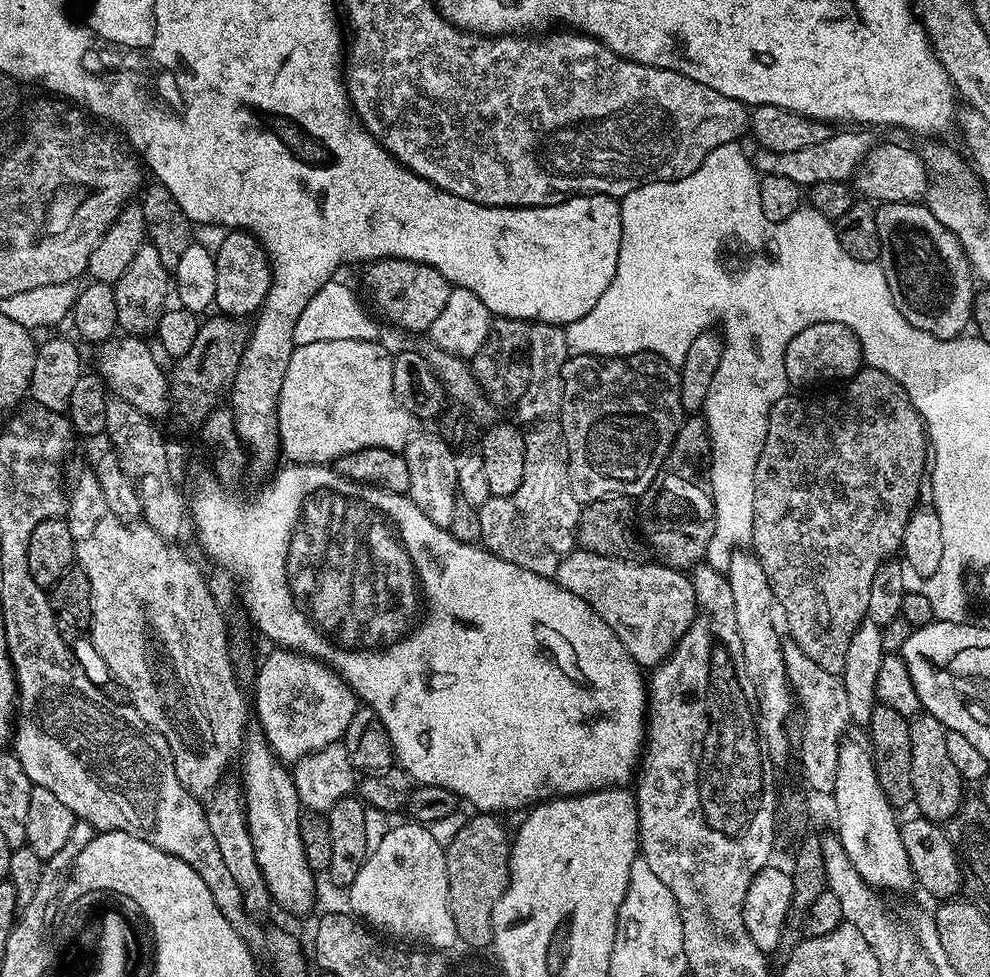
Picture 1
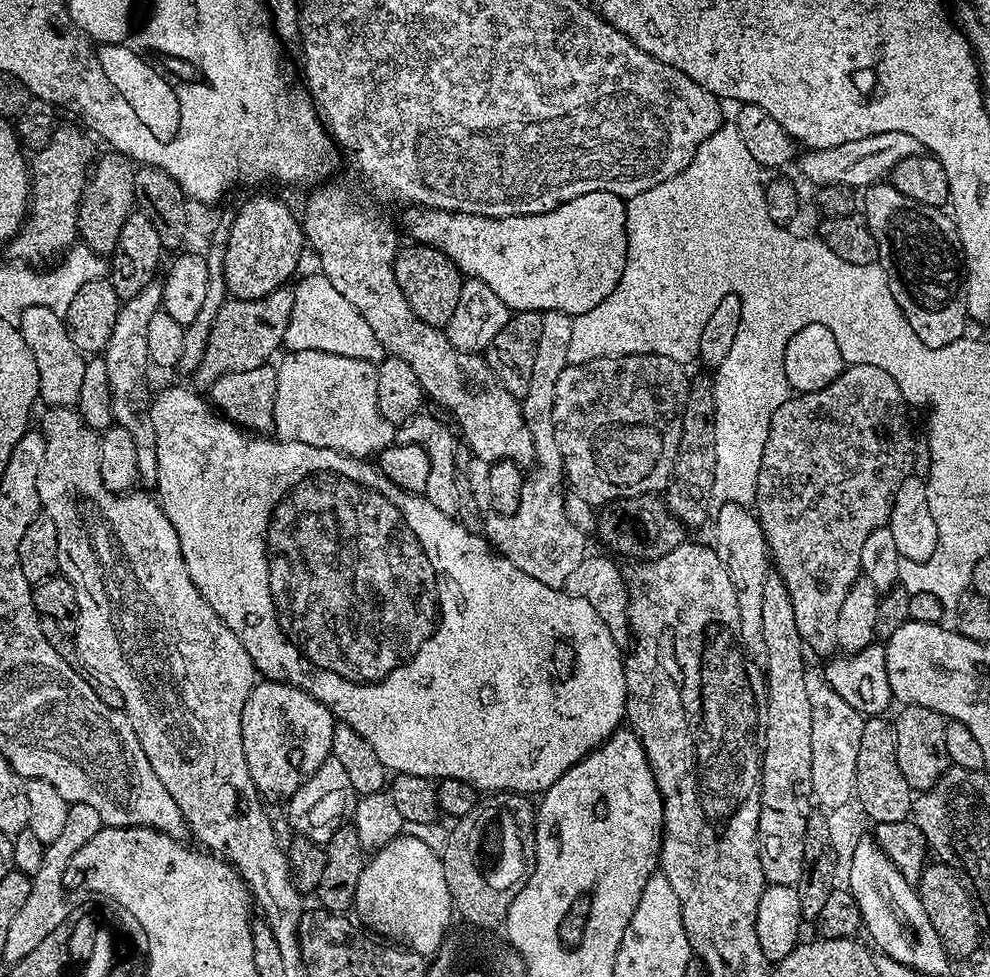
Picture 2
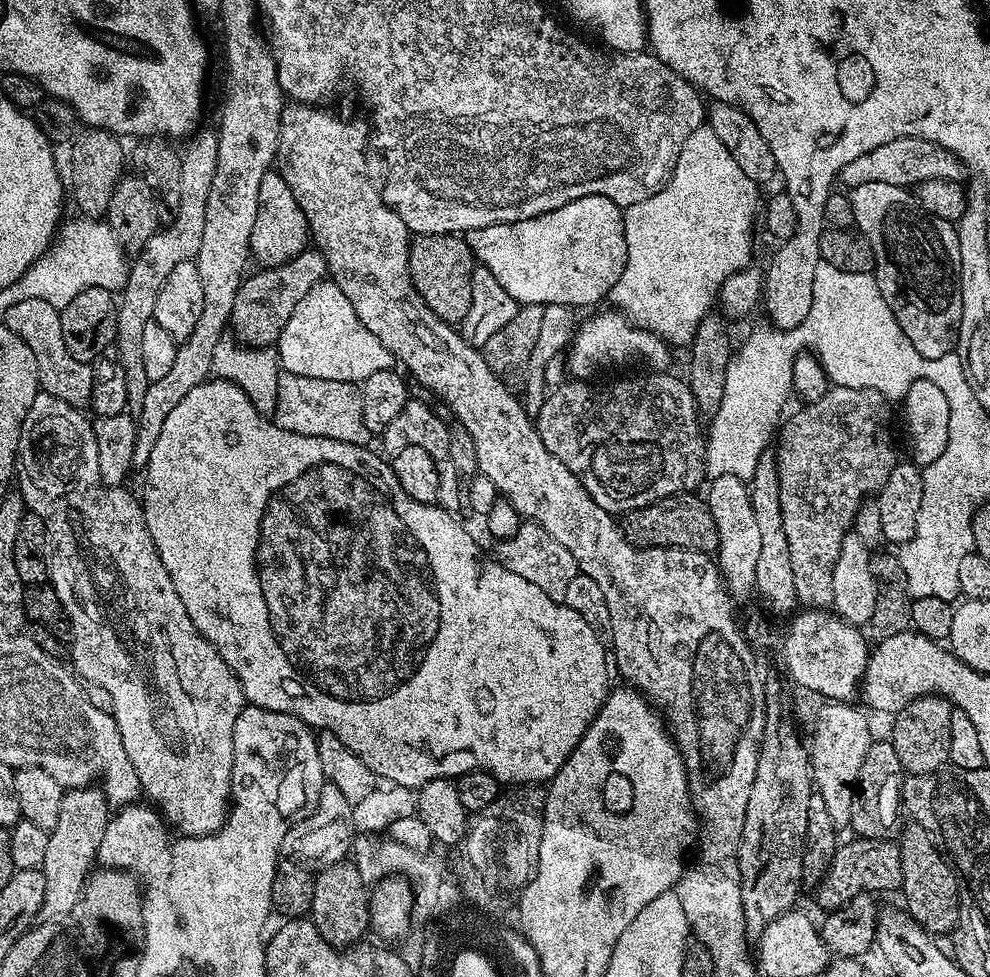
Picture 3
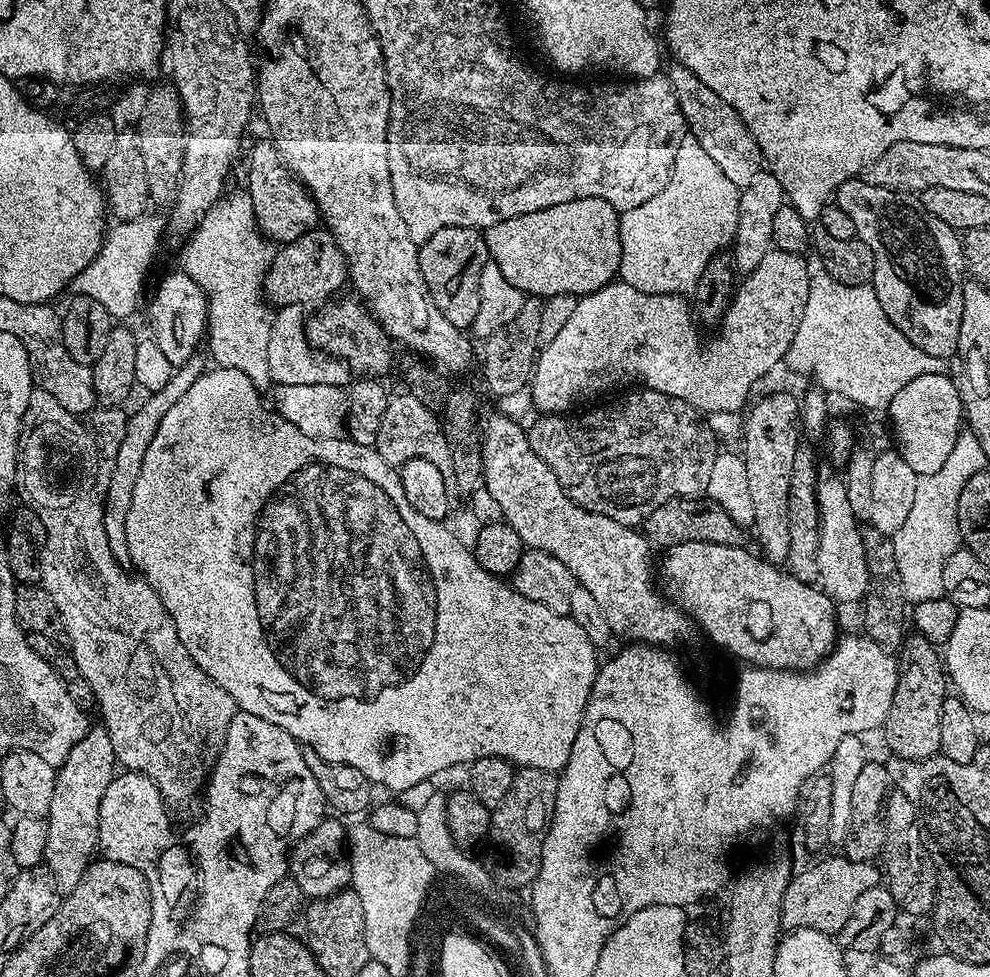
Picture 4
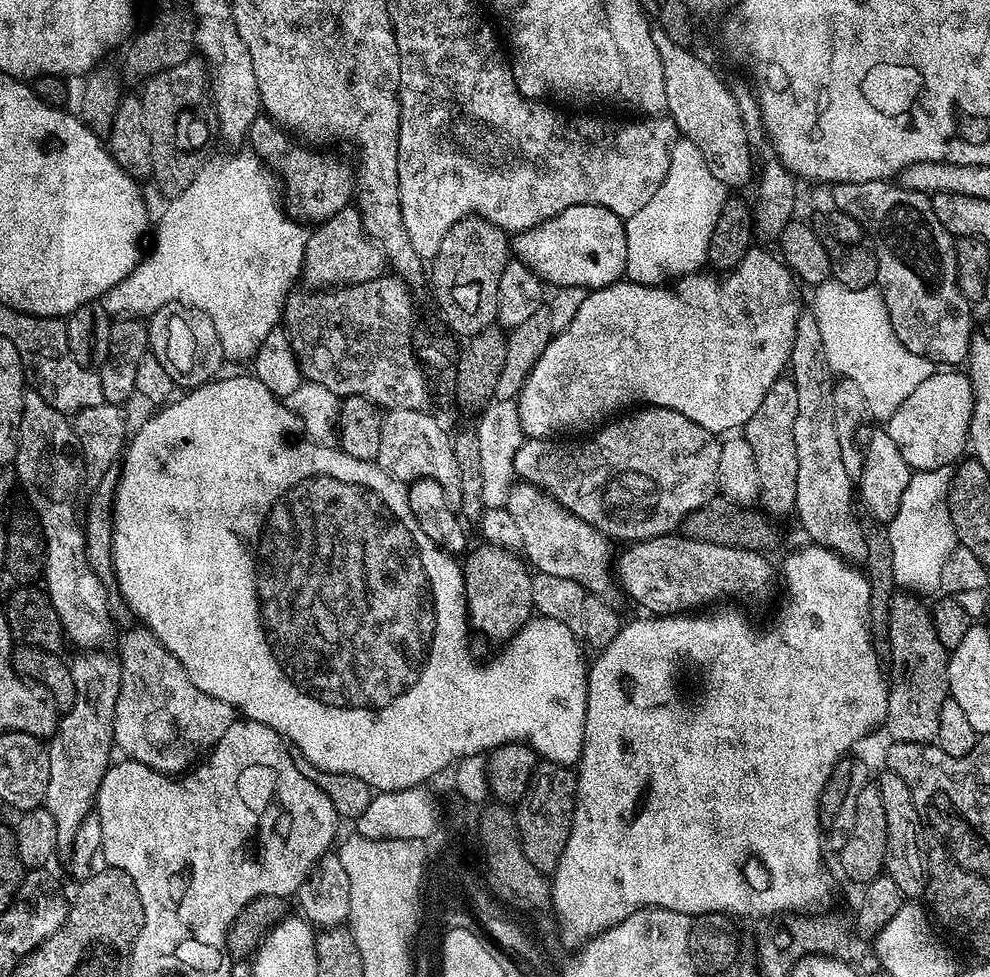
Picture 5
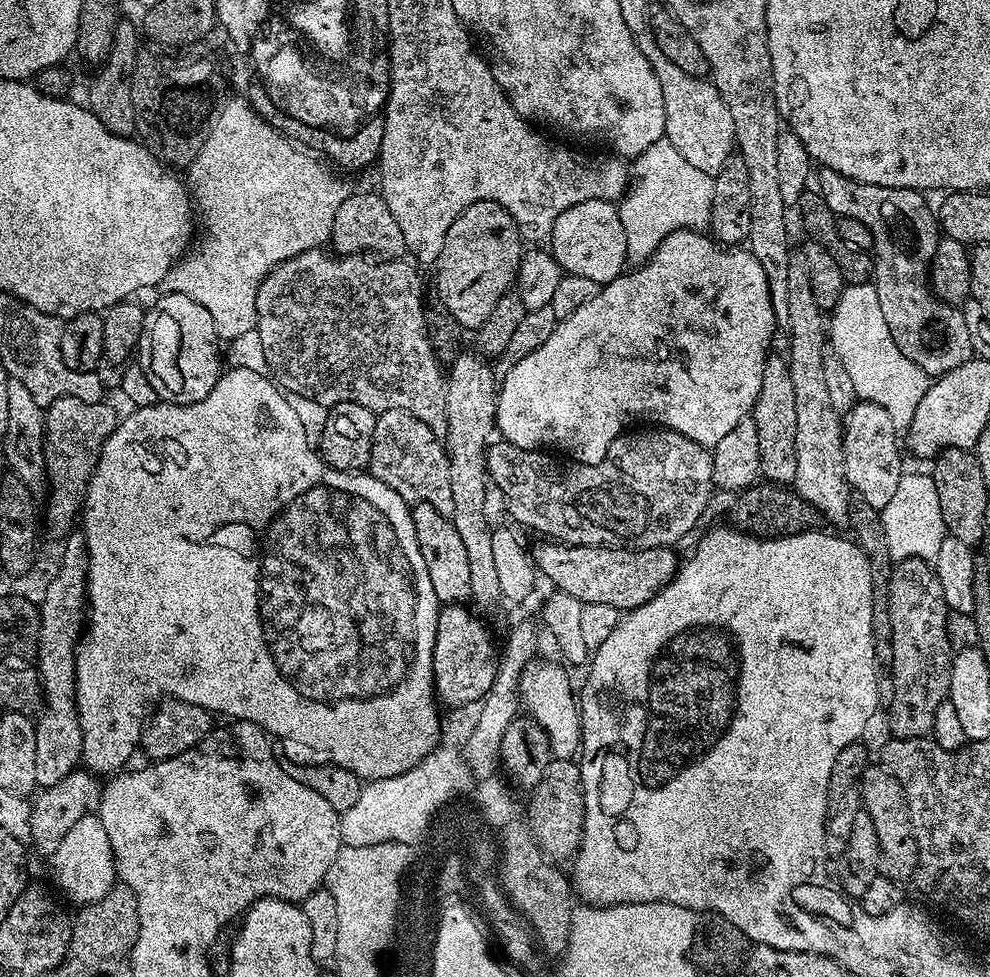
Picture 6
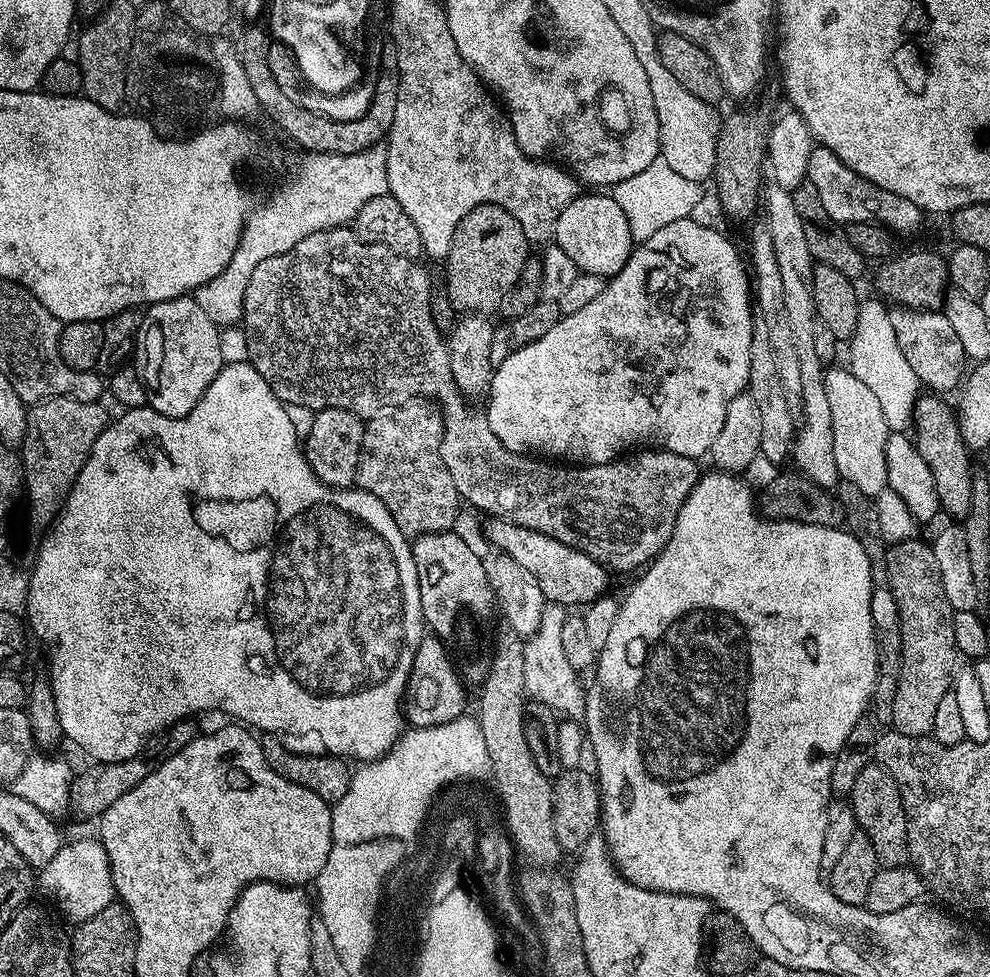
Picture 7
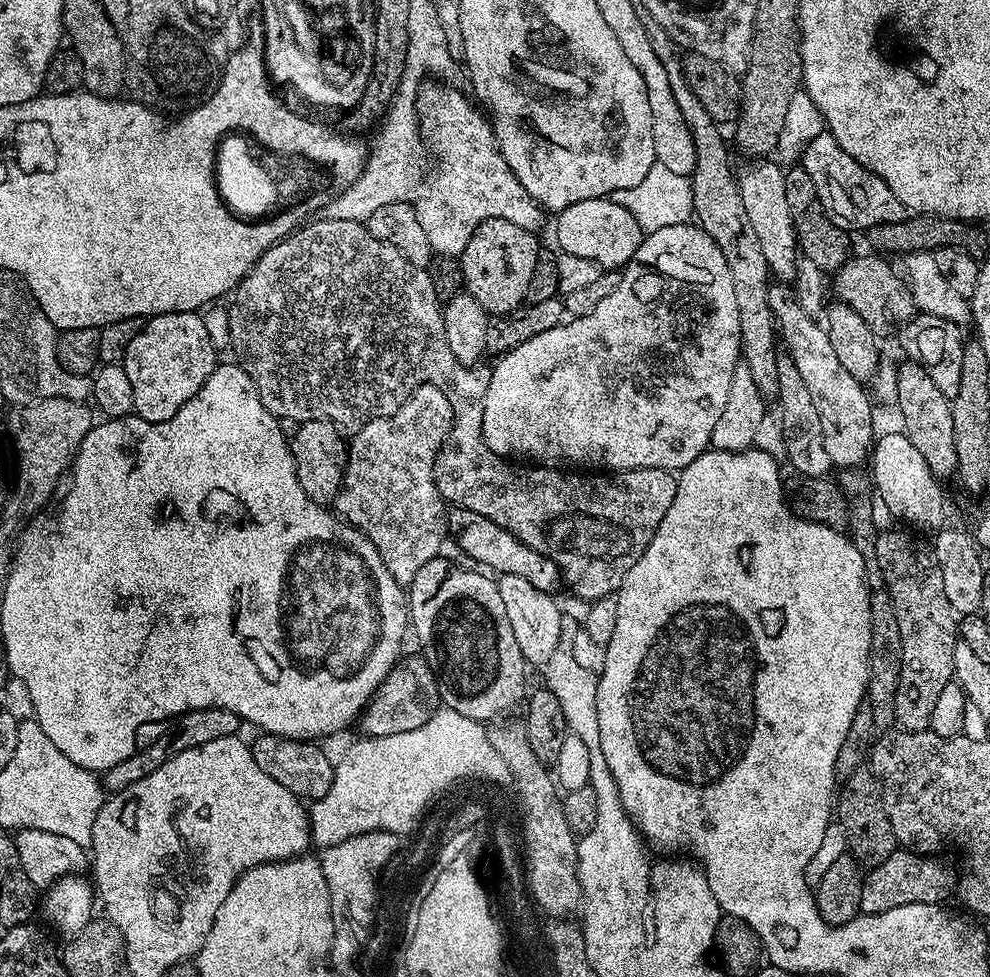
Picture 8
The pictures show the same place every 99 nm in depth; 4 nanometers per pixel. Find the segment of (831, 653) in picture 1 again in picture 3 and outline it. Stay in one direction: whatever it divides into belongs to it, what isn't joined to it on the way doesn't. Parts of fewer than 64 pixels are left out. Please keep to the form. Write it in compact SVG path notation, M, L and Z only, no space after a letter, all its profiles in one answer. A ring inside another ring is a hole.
M829 387L817 401L805 403L792 417L783 421L774 444L774 459L778 472L778 490L780 491L780 509L782 510L782 526L786 530L786 542L790 545L790 567L794 570L794 587L798 590L798 601L808 610L828 610L832 608L834 586L834 562L838 562L838 554L842 550L844 537L853 531L858 510L869 498L879 493L880 487L890 478L890 470L898 463L896 456L896 440L892 437L893 405L882 394L869 388L837 388Z

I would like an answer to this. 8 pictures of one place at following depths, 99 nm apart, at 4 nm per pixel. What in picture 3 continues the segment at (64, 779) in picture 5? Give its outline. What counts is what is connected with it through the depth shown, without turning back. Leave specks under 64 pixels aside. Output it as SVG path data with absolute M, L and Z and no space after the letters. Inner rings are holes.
M103 787L69 788L65 791L58 822L48 833L50 843L43 867L46 892L38 915L40 920L52 920L66 914L66 910L74 910L74 902L78 902L84 882L97 863L96 851L98 846L102 846L102 834L106 834L109 819L110 805L104 797Z

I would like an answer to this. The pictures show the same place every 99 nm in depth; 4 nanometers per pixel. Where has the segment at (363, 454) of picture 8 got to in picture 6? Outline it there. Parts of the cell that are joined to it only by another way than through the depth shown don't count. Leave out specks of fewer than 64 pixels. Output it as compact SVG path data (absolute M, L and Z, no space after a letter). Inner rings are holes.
M402 408L379 413L374 426L374 442L370 446L367 471L378 482L386 482L402 499L412 504L429 504L443 516L451 517L454 494L450 494L448 454L441 437L426 422L414 418Z

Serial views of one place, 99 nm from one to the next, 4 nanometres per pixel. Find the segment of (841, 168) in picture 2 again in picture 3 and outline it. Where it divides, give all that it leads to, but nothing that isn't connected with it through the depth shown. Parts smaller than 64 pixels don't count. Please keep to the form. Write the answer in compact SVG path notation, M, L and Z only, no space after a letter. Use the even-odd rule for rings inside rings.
M903 136L894 138L894 142L874 146L874 150L870 150L868 154L861 154L852 162L846 162L838 180L848 190L862 186L862 182L890 182L890 186L911 189L927 180L963 181L964 176L966 169L963 162L950 150L938 146L938 142L930 142L917 136Z

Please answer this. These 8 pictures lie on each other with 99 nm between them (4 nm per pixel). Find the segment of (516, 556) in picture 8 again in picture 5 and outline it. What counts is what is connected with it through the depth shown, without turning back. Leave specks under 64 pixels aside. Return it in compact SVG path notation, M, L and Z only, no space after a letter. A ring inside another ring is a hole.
M669 534L666 536L655 536L654 538L650 538L649 540L637 540L635 542L629 543L627 545L627 547L625 547L625 548L628 548L628 549L626 549L625 552L622 553L621 556L617 558L617 560L616 560L616 557L614 560L615 579L616 579L616 576L618 579L620 579L620 584L622 587L624 587L625 594L628 595L629 598L632 599L634 603L641 604L641 606L644 607L646 611L648 611L645 613L655 614L656 616L671 616L673 614L688 614L688 613L691 613L693 610L703 609L705 606L708 606L708 605L703 606L703 604L708 604L711 602L711 600L718 599L720 595L724 595L724 596L760 596L763 594L764 591L767 590L768 583L770 583L772 580L772 568L770 565L768 565L767 559L769 557L767 555L765 555L765 553L763 553L763 552L751 552L750 550L738 550L737 548L731 548L730 546L718 546L714 542L702 542L701 540L691 540L689 536L686 536L683 534Z

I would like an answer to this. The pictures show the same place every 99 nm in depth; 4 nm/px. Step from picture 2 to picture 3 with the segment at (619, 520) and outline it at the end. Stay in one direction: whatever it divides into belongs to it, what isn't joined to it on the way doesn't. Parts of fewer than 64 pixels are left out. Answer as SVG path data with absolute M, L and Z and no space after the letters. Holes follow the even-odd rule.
M678 492L650 506L623 513L624 540L635 548L689 548L695 552L715 553L720 546L718 526L714 526L714 518L707 503L698 497L691 492Z

